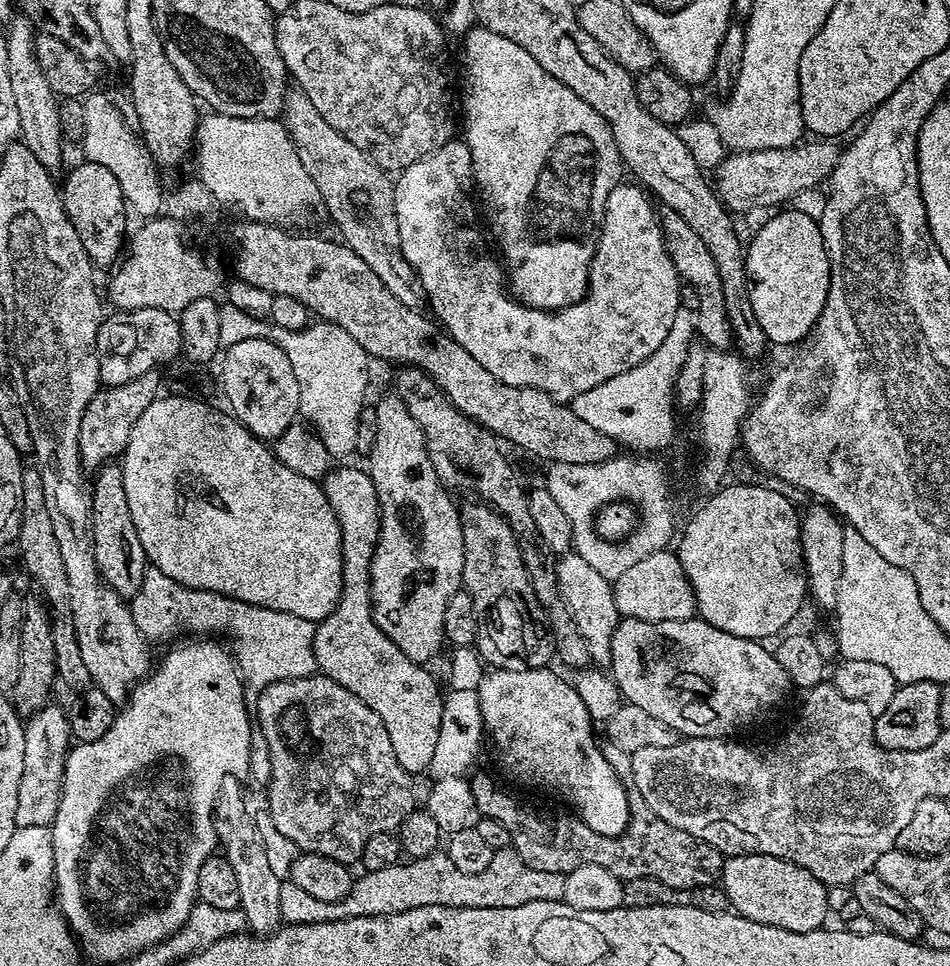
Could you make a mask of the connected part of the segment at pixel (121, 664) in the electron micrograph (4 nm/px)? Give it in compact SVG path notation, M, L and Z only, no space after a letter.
M84 534L76 540L73 548L64 548L64 565L66 566L66 578L70 582L72 591L72 613L74 614L74 630L78 630L78 646L82 649L82 662L86 662L86 670L94 681L95 687L110 698L110 702L117 706L127 704L134 689L153 671L154 660L148 653L149 641L145 640L134 618L132 609L126 603L125 597L119 595L116 590L108 587L95 561L95 550L91 535Z

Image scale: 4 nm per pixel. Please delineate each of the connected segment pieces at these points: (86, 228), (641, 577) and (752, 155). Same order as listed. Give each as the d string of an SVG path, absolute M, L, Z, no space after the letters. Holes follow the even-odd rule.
M83 161L62 186L64 210L82 240L92 262L97 266L115 265L126 244L126 214L128 208L118 178L97 163ZM125 232L125 236L124 233Z
M665 550L642 558L612 585L616 609L624 618L639 620L690 620L697 615L696 595L675 551Z
M828 138L813 139L813 144L797 142L790 148L771 148L770 150L758 150L757 152L733 151L720 164L720 169L714 176L714 187L724 202L724 207L733 213L747 214L756 208L775 209L777 206L784 206L791 196L800 196L811 188L816 188L820 183L827 181L840 161L841 149L835 148L833 141Z

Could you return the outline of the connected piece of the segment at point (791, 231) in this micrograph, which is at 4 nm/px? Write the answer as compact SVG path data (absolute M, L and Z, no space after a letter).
M777 211L761 228L755 229L756 237L746 244L746 271L751 277L748 301L762 326L765 337L776 344L796 344L808 331L820 323L824 307L828 305L830 293L834 287L832 260L828 257L828 247L820 233L817 217L807 216L804 212Z

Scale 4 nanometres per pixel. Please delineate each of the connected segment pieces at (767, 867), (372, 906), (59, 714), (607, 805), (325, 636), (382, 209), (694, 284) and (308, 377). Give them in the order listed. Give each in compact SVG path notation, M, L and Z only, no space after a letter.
M750 854L749 856L730 856L725 859L722 873L722 886L730 898L735 915L744 916L766 926L778 926L791 932L814 932L825 927L824 919L830 916L828 908L828 888L814 874L786 862L782 858Z
M512 848L493 851L490 866L482 874L462 874L446 854L417 856L407 862L386 866L386 870L364 872L353 883L345 900L333 904L306 894L302 886L281 883L283 923L317 924L323 920L345 920L348 916L385 916L418 906L454 906L455 908L520 908L526 902L563 900L564 876L531 868Z
M45 706L24 724L24 761L22 782L18 786L19 827L48 826L60 805L60 792L64 788L64 768L67 766L70 745L74 737L68 725L67 711L62 707Z
M500 666L500 669L492 671L492 669L485 675L484 680L481 682L480 687L477 689L479 694L479 700L481 702L481 710L483 714L483 722L485 724L485 731L488 733L489 741L493 742L498 756L507 774L511 780L520 785L524 786L526 790L532 790L528 788L536 788L538 790L544 790L549 797L558 799L559 801L566 801L576 808L582 818L585 819L586 824L590 826L595 833L606 834L607 837L620 836L621 833L628 828L628 823L631 820L629 814L629 798L628 791L624 783L621 782L620 773L616 772L610 762L606 759L603 747L600 742L597 742L594 734L595 723L589 711L586 710L586 706L582 702L582 698L578 696L578 692L575 685L568 681L566 682L562 677L552 672L553 669L549 667L542 668L525 668L523 666Z
M340 468L328 473L322 481L326 498L334 510L342 530L342 552L344 554L344 595L340 605L316 624L316 663L334 682L346 686L374 714L384 720L394 746L398 762L408 772L424 774L429 771L431 759L438 745L442 726L445 693L436 685L436 680L427 672L425 665L413 660L385 634L374 615L372 606L372 559L380 537L380 498L376 484L367 471L355 472L352 468Z
M293 90L289 96L287 93L283 97L282 120L298 150L298 156L302 158L302 166L306 166L306 170L312 175L319 199L322 204L324 200L337 230L340 231L339 239L347 244L350 250L354 250L354 254L358 254L358 258L362 258L362 262L366 262L366 266L370 266L370 270L374 270L378 278L382 278L386 290L390 290L394 298L415 305L416 292L418 296L418 277L408 259L400 253L398 218L394 210L394 184L389 173L378 167L365 152L358 150L354 142L342 138L342 134L338 134L338 130L334 130L334 126L330 126L330 122L326 122L322 114L318 114L314 102L310 102L310 98L302 91Z
M665 211L662 216L662 227L664 245L676 266L681 281L698 294L698 306L694 312L698 317L695 325L699 339L704 339L709 349L731 349L734 344L734 329L728 318L726 294L723 290L722 274L718 270L718 262L714 262L710 250L706 250L706 242L702 242L702 238L694 234L690 226L686 226L686 222L677 212Z
M327 322L321 328L307 326L298 332L272 332L272 341L290 358L300 383L300 410L305 420L330 450L334 458L348 456L358 448L359 415L368 396L368 363L364 348L346 330Z

